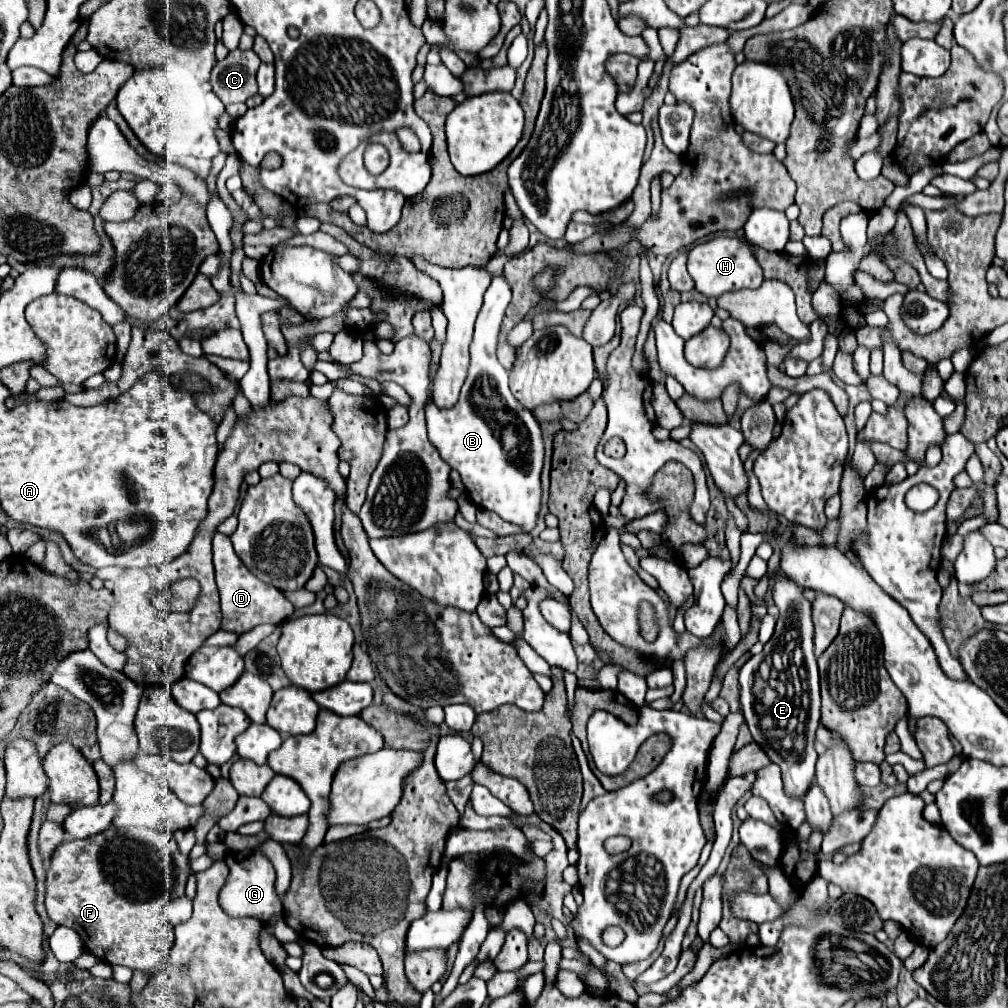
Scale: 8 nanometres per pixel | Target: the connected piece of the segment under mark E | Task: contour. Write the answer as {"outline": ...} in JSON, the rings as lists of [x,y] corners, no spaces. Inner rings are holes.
{"outline":[[[777,577],[771,589],[773,603],[779,607],[779,633],[765,643],[759,655],[753,655],[739,671],[741,711],[753,733],[753,739],[765,749],[769,759],[781,767],[783,789],[789,797],[805,797],[815,779],[817,753],[813,749],[815,729],[821,719],[819,671],[813,655],[813,621],[811,603],[803,595],[803,587],[789,577]],[[783,625],[795,625],[799,633],[783,633]]]}

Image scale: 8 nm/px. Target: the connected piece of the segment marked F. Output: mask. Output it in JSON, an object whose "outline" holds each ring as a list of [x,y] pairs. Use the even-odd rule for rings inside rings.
{"outline":[[[109,827],[89,839],[63,841],[51,855],[47,865],[47,913],[55,925],[75,929],[83,947],[97,959],[109,965],[125,965],[141,971],[147,977],[167,967],[167,957],[173,947],[173,927],[165,919],[167,903],[185,895],[185,885],[191,875],[189,857],[183,855],[171,833],[145,831],[139,827]]]}

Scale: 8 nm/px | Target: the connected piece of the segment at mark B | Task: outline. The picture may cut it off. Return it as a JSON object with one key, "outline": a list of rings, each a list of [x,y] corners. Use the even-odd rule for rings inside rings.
{"outline":[[[503,275],[493,277],[493,281],[485,293],[485,301],[483,301],[483,307],[479,311],[477,323],[475,323],[475,335],[473,335],[473,343],[471,343],[471,363],[469,363],[467,379],[461,387],[461,397],[453,409],[437,409],[433,405],[425,405],[425,417],[427,417],[429,439],[439,449],[443,461],[447,461],[451,465],[451,469],[459,471],[469,499],[477,507],[489,509],[489,511],[497,513],[501,519],[505,519],[513,525],[519,525],[523,529],[523,533],[531,533],[535,523],[537,523],[539,509],[541,509],[541,469],[543,469],[543,453],[545,451],[543,451],[543,439],[541,439],[539,423],[535,421],[531,411],[527,411],[511,395],[509,385],[507,385],[507,371],[503,369],[503,365],[497,361],[497,355],[495,355],[499,325],[501,325],[501,319],[503,319],[503,313],[505,313],[509,301],[511,301],[511,287],[509,287],[507,279]],[[485,417],[509,417],[511,425],[515,425],[515,433],[523,433],[521,449],[517,453],[505,451],[505,447],[501,443],[499,425],[489,423]]]}

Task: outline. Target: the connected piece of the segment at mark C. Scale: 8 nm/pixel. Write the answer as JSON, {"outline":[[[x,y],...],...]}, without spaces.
{"outline":[[[229,51],[223,61],[217,61],[211,71],[211,87],[215,95],[225,103],[247,101],[257,93],[255,73],[261,61],[253,51]]]}

